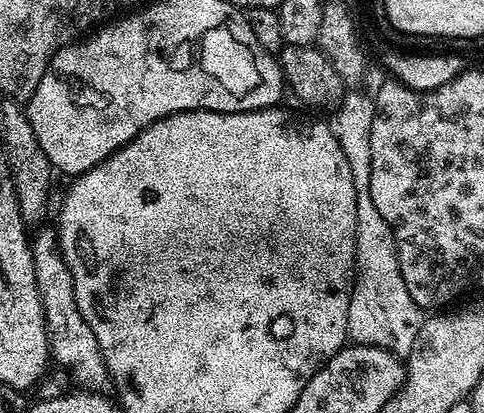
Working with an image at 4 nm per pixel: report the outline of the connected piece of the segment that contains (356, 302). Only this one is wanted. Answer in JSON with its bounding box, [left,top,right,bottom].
[329,91,424,359]

